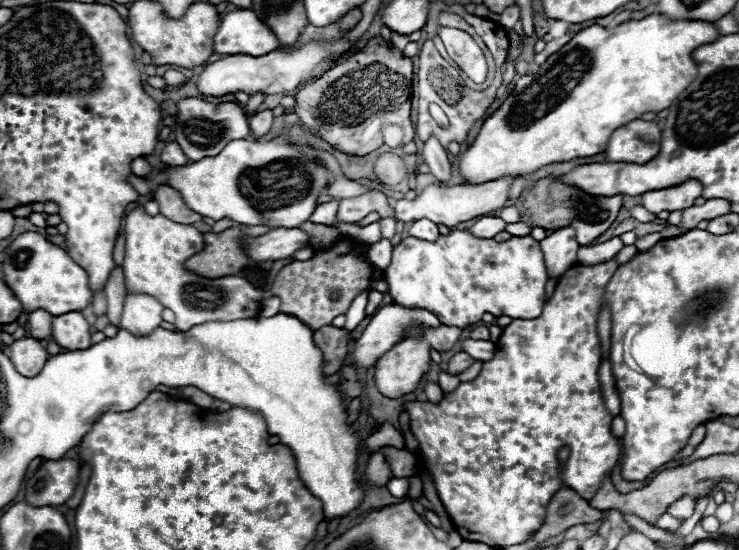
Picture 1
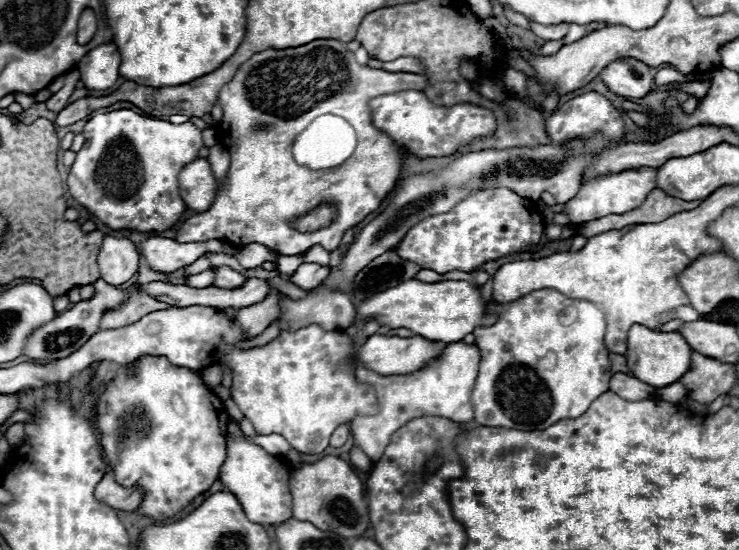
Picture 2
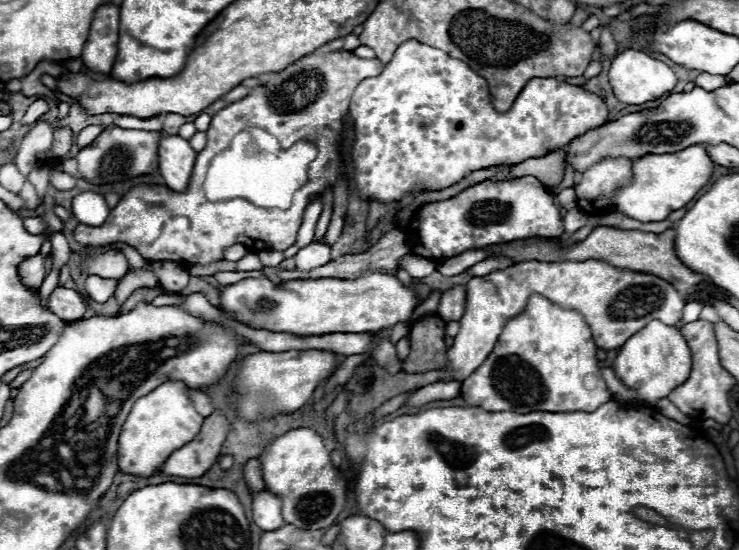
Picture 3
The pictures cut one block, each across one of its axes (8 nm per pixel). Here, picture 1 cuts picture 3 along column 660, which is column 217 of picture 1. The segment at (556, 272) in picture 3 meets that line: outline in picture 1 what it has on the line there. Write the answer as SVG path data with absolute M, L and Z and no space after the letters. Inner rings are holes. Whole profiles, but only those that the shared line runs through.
M136 206L124 218L126 234L126 256L122 262L124 282L128 292L150 294L164 308L176 314L174 326L182 332L204 322L222 322L236 318L256 318L260 302L264 300L262 290L254 288L246 278L224 276L208 280L184 270L184 262L202 250L202 232L192 224L178 224L168 220L164 214L150 216L144 206Z

